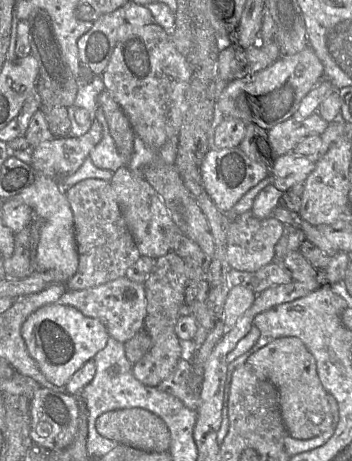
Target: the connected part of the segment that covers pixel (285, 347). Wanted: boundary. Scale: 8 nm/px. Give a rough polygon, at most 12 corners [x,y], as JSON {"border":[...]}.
{"border":[[277,339],[251,355],[276,386],[289,436],[334,426],[316,361],[301,341]]}

